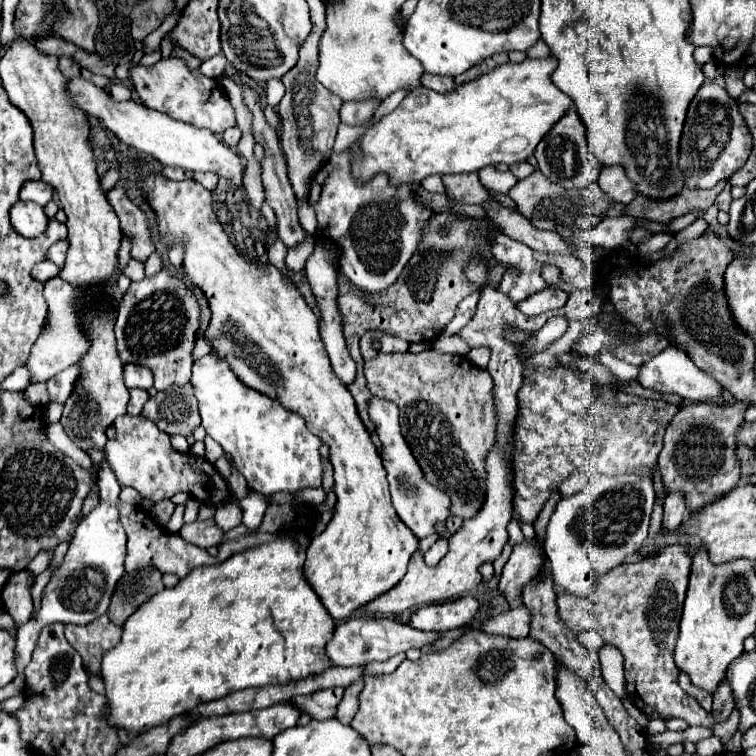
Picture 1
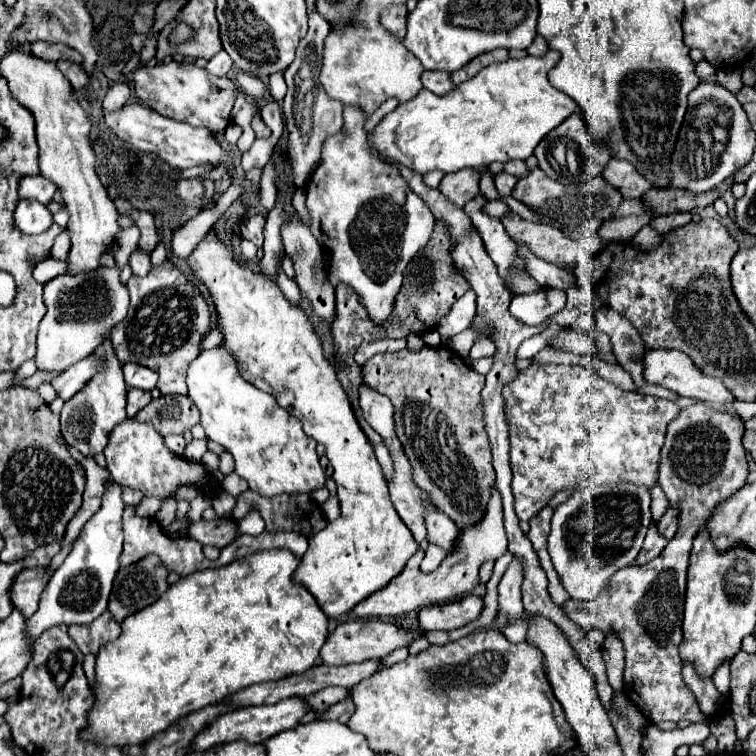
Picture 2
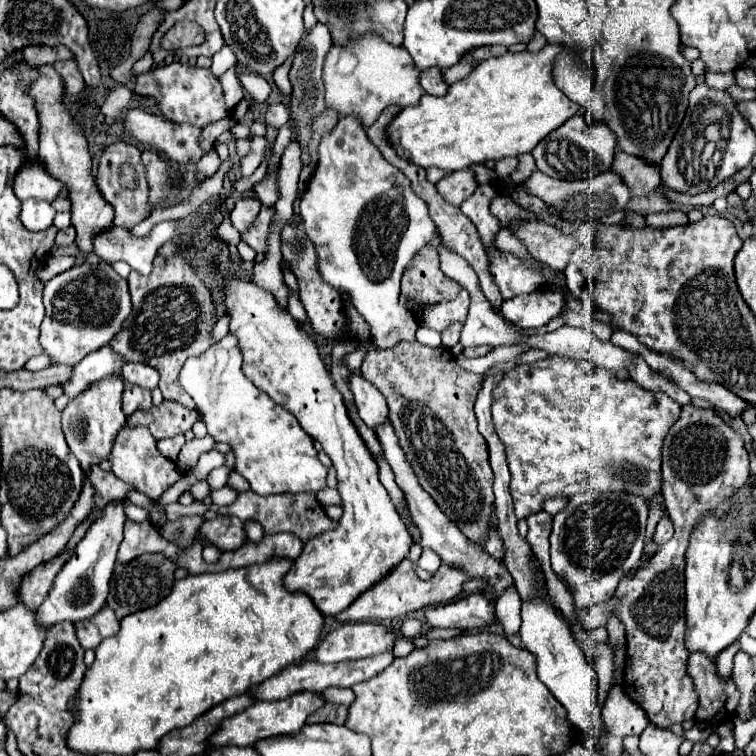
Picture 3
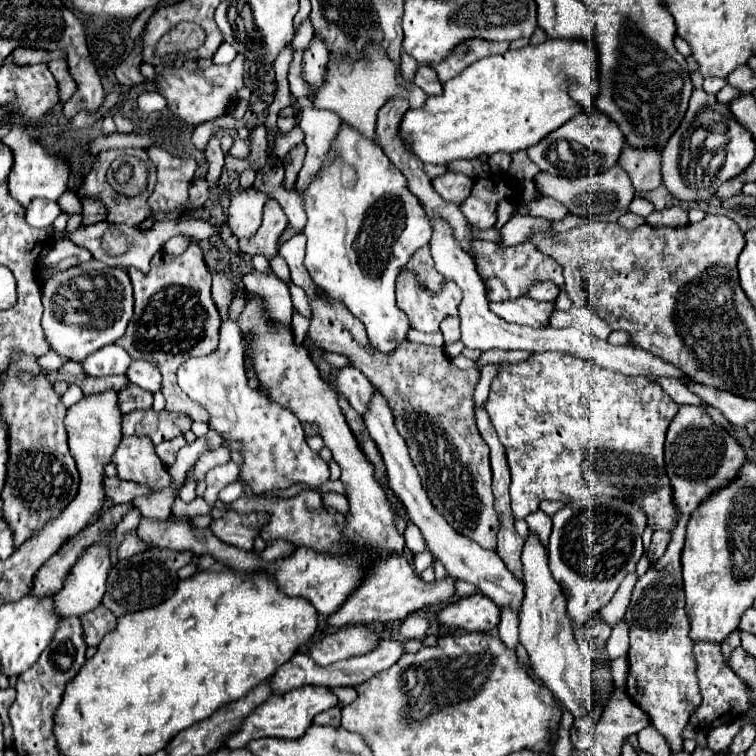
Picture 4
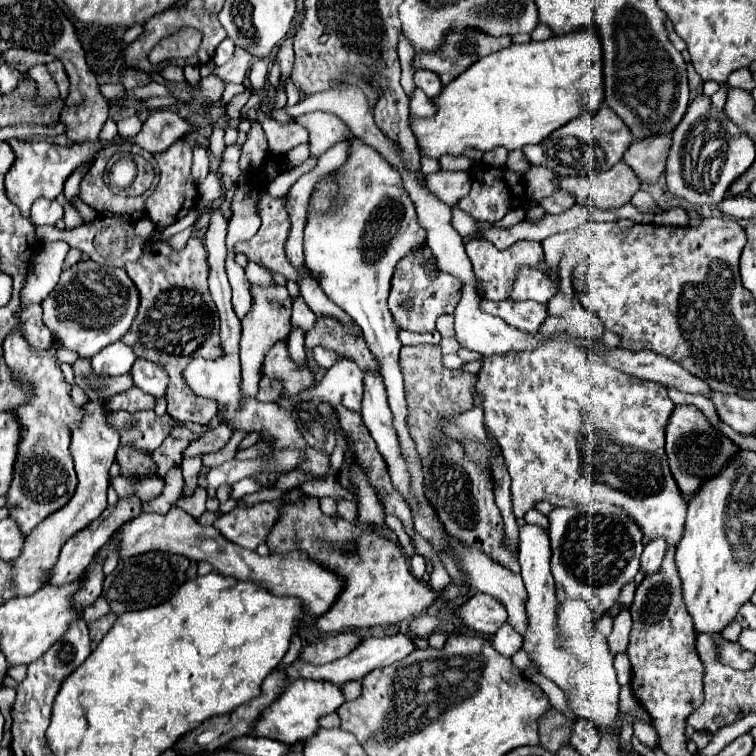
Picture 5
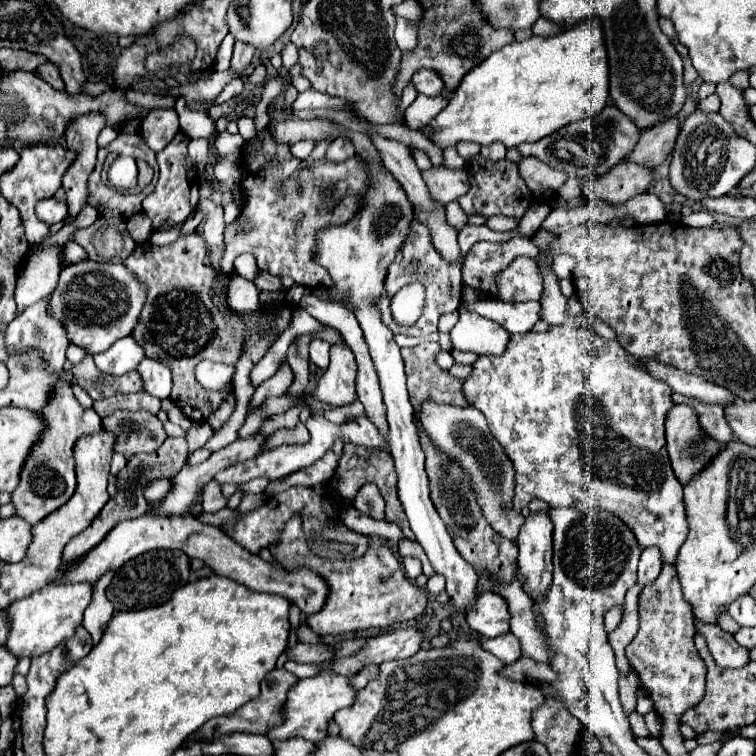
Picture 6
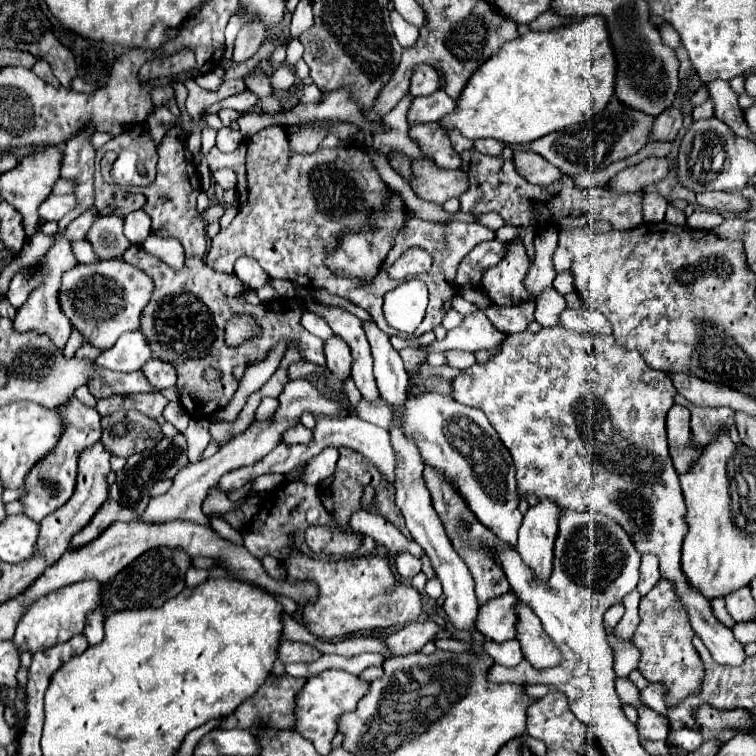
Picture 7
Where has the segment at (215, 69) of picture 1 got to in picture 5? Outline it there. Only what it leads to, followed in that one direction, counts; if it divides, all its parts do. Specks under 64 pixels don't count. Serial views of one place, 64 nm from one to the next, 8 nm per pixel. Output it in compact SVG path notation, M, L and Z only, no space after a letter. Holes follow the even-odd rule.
M226 38L226 40L216 48L214 64L216 64L216 66L224 66L224 64L232 58L232 52L234 52L234 42L232 42L230 38Z

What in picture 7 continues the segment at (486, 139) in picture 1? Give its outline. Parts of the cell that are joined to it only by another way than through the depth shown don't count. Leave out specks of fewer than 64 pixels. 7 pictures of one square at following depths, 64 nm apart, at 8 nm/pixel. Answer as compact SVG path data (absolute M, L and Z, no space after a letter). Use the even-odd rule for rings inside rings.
M584 16L568 26L546 32L526 32L506 42L496 56L482 64L466 84L458 100L458 110L440 120L446 130L458 128L466 138L496 138L508 144L526 144L544 134L558 132L572 124L602 112L616 90L616 54L612 50L610 32L604 16Z

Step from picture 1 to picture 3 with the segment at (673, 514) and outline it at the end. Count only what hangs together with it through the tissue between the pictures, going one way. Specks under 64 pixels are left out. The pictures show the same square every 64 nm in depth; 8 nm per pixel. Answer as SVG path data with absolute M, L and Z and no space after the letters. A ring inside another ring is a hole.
M664 516L658 526L656 526L656 532L654 532L654 542L658 546L664 546L670 538L672 538L672 532L674 532L674 526L672 526L672 520L668 516Z

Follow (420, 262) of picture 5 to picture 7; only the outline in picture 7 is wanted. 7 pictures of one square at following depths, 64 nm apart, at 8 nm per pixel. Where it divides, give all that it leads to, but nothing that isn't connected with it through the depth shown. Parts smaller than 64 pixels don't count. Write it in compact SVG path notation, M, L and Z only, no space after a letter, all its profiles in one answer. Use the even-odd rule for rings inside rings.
M274 124L274 126L260 130L252 138L246 138L230 154L224 154L214 146L206 154L206 164L208 164L210 172L220 170L220 168L232 168L238 176L236 190L238 190L238 198L240 198L240 208L238 208L238 216L234 218L234 222L226 230L220 230L218 236L212 238L210 250L206 252L206 260L204 260L210 268L214 268L216 272L232 274L234 262L240 256L250 256L270 274L270 278L284 278L294 284L300 284L306 288L316 288L316 290L324 288L330 294L348 298L350 302L368 310L382 332L386 332L388 336L394 334L394 328L390 328L382 316L382 296L388 290L396 288L398 282L394 282L386 276L384 266L380 266L380 272L370 282L360 282L358 278L354 280L350 276L336 276L336 272L332 272L324 264L324 260L328 256L332 256L332 252L336 252L336 248L344 236L364 232L364 228L366 230L372 228L372 226L368 226L372 212L380 210L380 206L386 200L390 200L390 196L394 192L384 184L384 180L380 178L380 174L374 168L372 156L366 150L362 150L358 146L348 146L348 148L336 146L336 148L318 148L312 154L298 154L298 152L288 150L284 124ZM406 210L406 222L400 230L400 234L396 234L394 238L394 246L392 250L388 252L386 256L386 264L392 264L400 252L404 252L406 248L412 248L412 246L420 246L424 250L428 250L434 258L434 266L422 274L422 280L426 282L428 286L428 292L430 292L430 304L426 308L426 318L422 320L422 324L416 328L416 332L412 334L412 338L424 334L424 332L430 332L432 328L436 328L438 324L442 324L442 318L444 314L450 310L450 296L458 292L456 288L456 282L454 282L454 276L456 276L456 266L460 264L460 260L464 258L464 254L468 254L478 242L484 242L484 240L492 240L494 238L494 232L482 224L466 224L466 222L430 222L430 220L422 220L418 216L414 216L414 212Z

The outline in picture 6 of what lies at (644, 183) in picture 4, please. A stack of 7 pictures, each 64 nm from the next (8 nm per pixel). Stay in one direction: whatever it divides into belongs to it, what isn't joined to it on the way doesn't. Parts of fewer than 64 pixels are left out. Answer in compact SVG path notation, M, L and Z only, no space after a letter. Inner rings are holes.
M678 116L668 118L664 124L658 124L656 128L646 128L640 136L640 144L636 144L632 156L628 160L644 164L644 166L658 166L664 162L664 158L672 152L676 136L680 132Z

